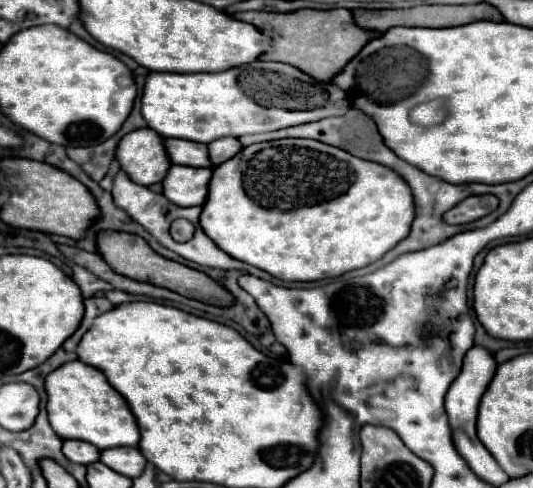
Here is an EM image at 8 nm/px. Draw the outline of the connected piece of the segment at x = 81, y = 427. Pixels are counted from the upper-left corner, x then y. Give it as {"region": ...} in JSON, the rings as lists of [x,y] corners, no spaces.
{"region":[[[70,361],[46,377],[48,419],[62,439],[80,439],[96,445],[100,451],[110,447],[136,447],[140,431],[126,399],[106,381],[100,369],[82,361]]]}

